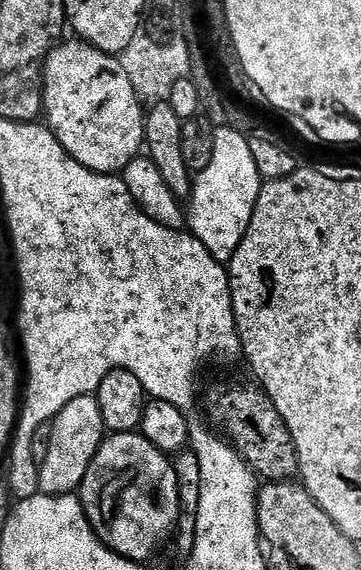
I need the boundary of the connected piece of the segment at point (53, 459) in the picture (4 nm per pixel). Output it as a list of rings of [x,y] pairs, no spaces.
[[[82,395],[73,399],[56,415],[49,425],[51,438],[47,441],[47,454],[37,469],[37,489],[39,493],[47,493],[50,497],[66,497],[80,488],[97,455],[97,451],[105,440],[105,428],[101,407],[96,398]]]

